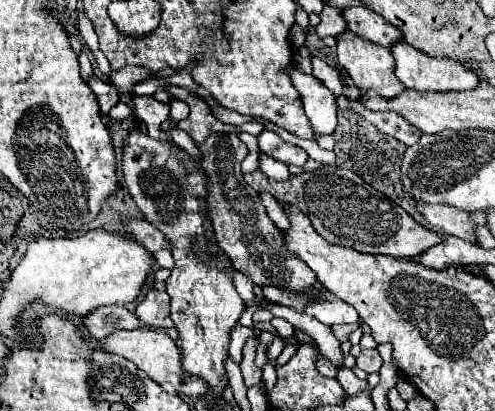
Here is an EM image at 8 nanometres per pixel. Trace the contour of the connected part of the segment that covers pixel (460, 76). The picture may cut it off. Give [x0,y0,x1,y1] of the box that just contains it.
[391,42,479,90]

